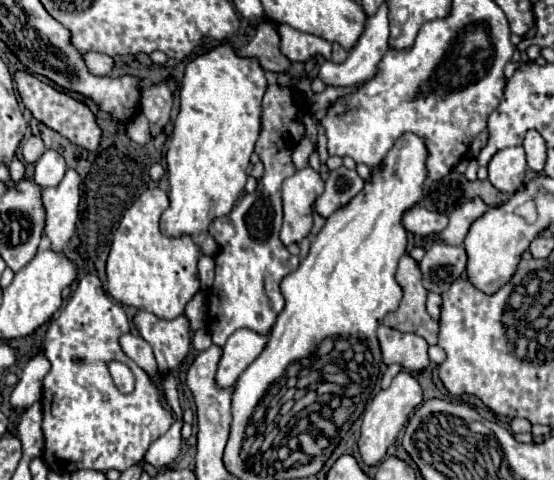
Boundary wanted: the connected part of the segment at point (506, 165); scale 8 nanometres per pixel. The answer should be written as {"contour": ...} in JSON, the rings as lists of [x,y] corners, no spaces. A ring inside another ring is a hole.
{"contour":[[[511,146],[499,150],[491,160],[489,160],[489,182],[501,190],[501,192],[517,192],[523,188],[525,180],[525,152],[523,146]]]}

